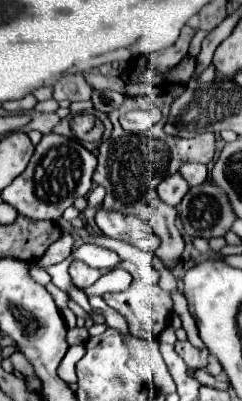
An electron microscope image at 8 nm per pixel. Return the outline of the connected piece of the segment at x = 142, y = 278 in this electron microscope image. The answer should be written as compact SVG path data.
M85 229L76 230L85 243L96 244L102 247L107 247L115 251L120 257L120 268L128 270L133 277L132 284L124 290L124 292L108 292L104 294L104 302L108 306L112 306L114 310L122 312L122 316L128 320L130 326L130 334L134 338L158 338L160 332L168 326L168 320L172 316L172 298L166 290L162 290L159 286L160 274L152 265L152 253L144 252L132 245L127 245L123 241L109 238L107 236L92 235Z

